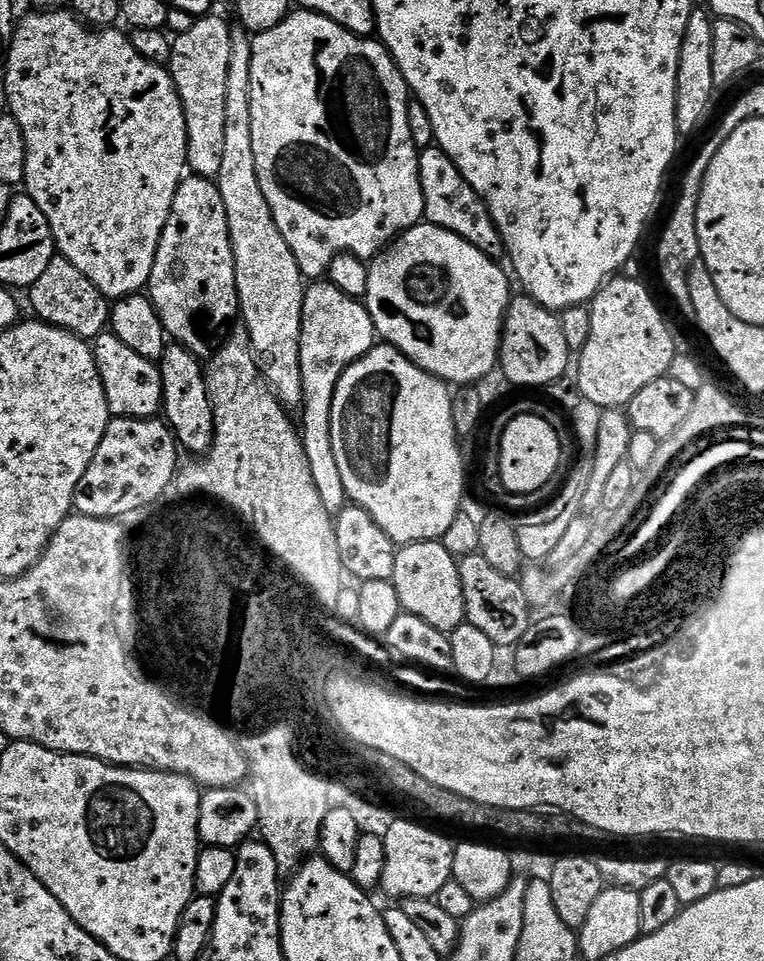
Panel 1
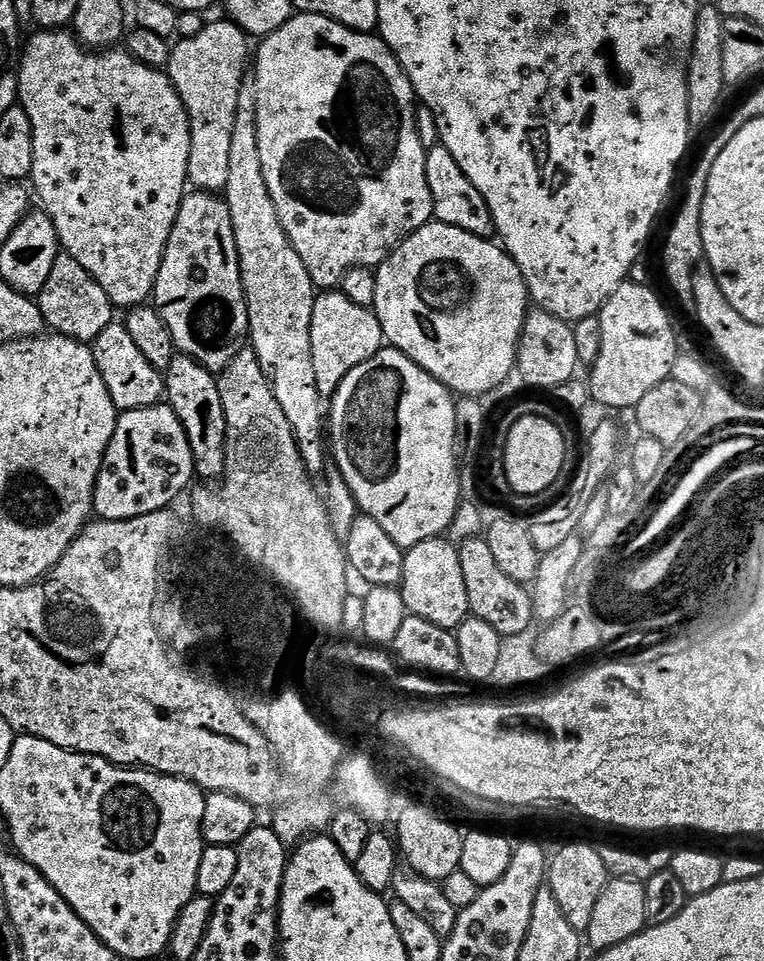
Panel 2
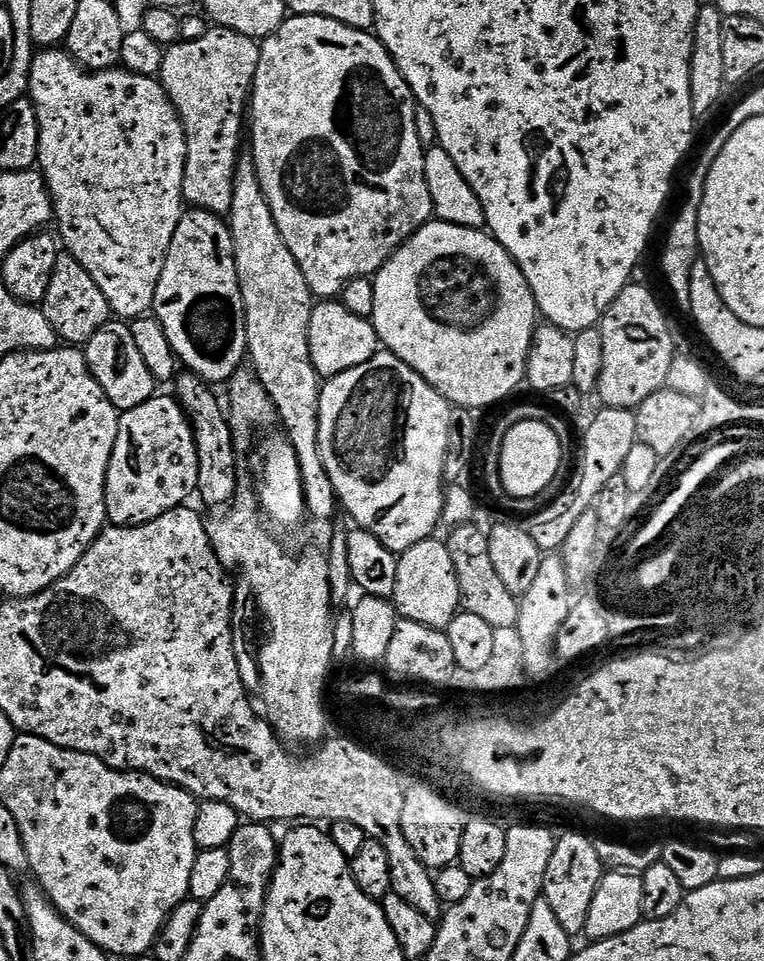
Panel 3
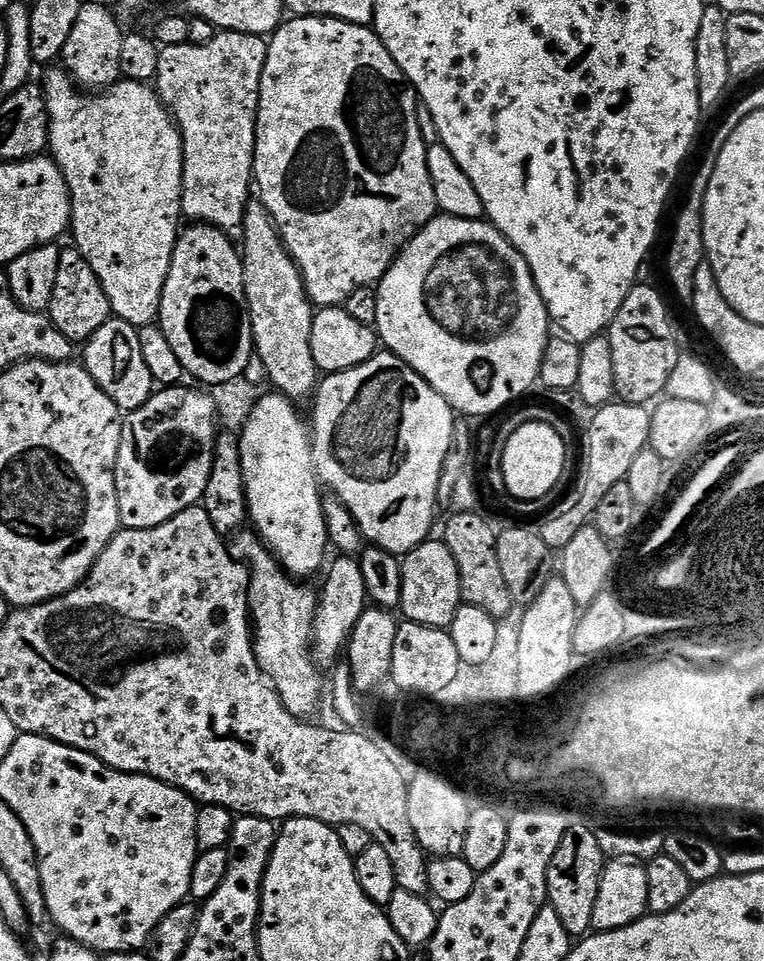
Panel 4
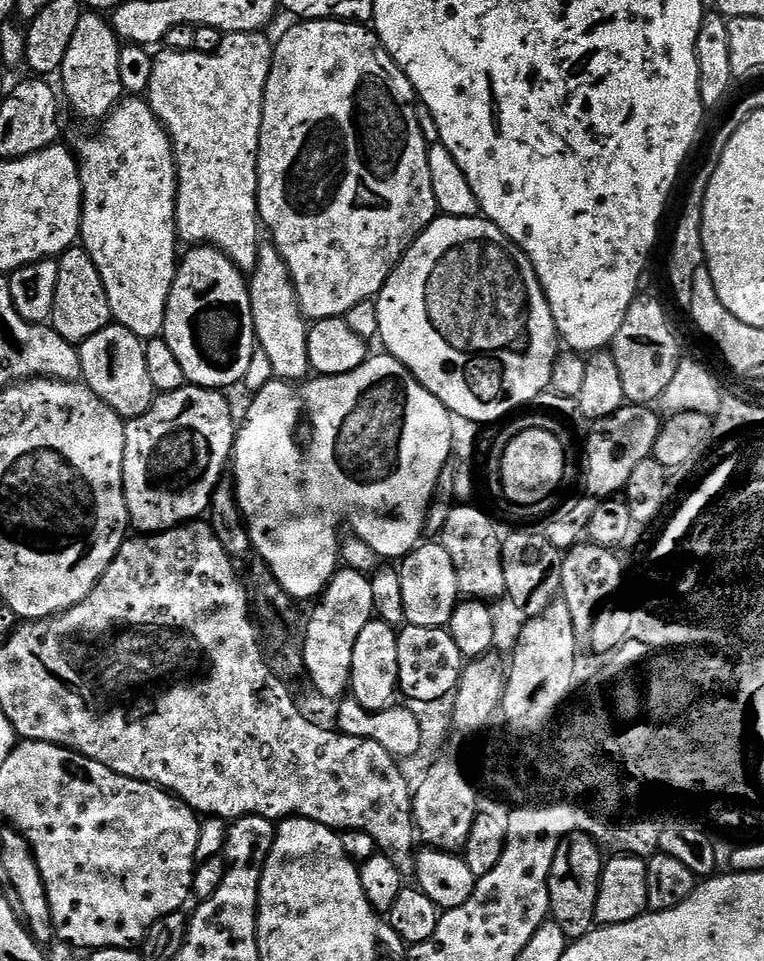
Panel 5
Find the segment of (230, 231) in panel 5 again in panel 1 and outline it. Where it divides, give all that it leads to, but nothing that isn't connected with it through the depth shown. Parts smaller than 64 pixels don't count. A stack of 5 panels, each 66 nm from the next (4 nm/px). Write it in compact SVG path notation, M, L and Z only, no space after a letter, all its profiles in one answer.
M217 14L197 19L189 32L175 37L170 65L172 80L180 91L184 113L188 115L188 163L195 175L219 177L226 150L228 83L233 55L234 32Z

